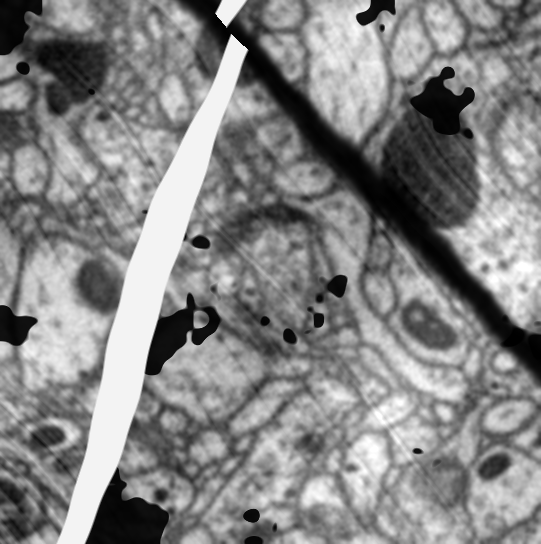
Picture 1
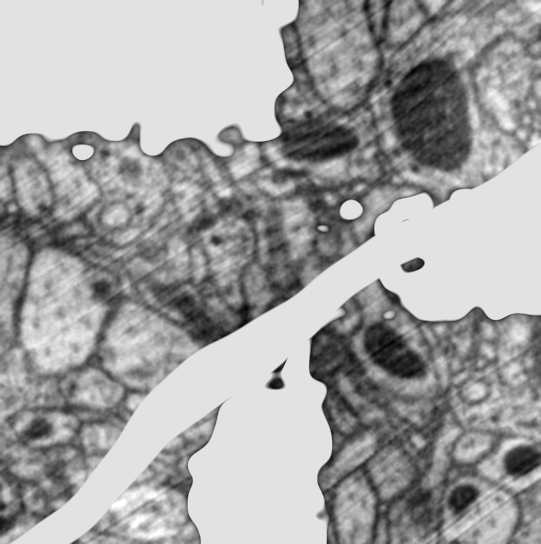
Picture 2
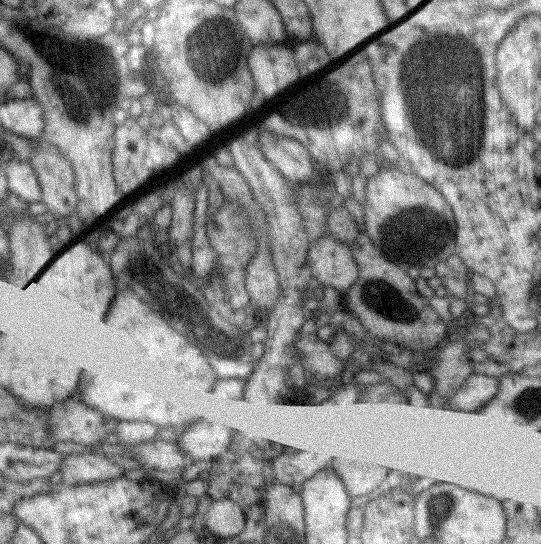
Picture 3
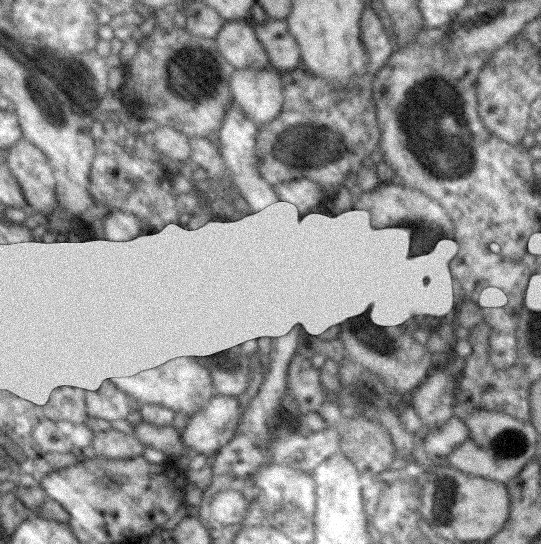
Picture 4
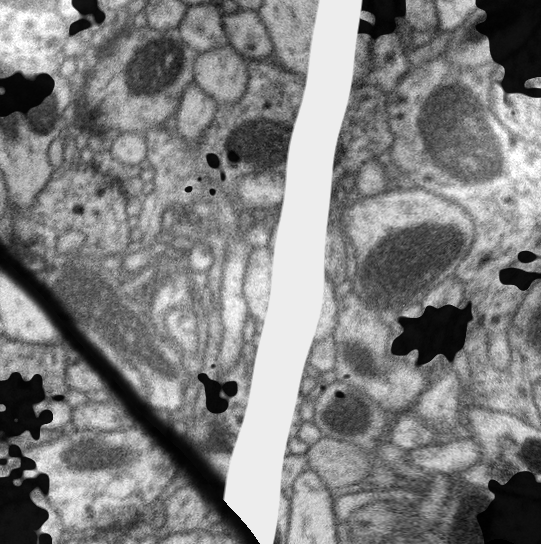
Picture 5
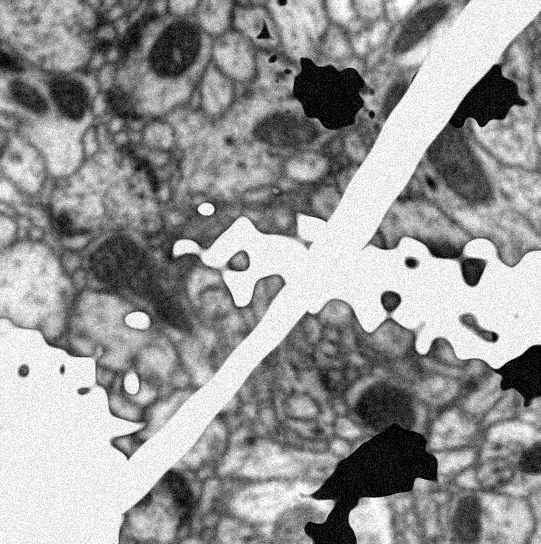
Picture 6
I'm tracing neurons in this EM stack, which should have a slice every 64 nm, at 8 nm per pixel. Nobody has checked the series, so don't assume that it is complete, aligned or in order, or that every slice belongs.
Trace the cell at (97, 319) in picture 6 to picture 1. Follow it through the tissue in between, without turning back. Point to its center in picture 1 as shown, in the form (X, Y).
(192, 363)

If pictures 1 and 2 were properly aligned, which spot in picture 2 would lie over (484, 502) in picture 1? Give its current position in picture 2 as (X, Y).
(462, 529)

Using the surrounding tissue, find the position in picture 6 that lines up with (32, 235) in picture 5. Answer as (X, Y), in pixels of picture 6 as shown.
(72, 214)

